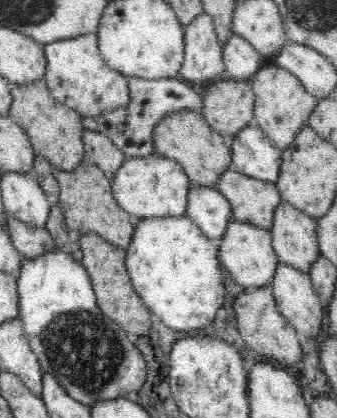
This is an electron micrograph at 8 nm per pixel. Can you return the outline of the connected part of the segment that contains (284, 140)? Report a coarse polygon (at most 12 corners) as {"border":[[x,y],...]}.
{"border":[[279,66],[250,79],[253,124],[280,149],[317,99]]}

